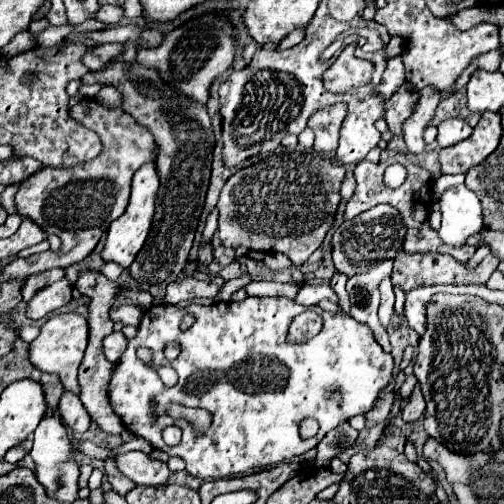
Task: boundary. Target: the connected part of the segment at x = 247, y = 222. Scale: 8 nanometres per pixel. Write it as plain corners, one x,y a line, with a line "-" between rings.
282,152
270,154
266,160
260,160
248,168
234,172
222,188
218,200
218,236
224,246
236,248
244,246
246,250
258,252
280,252
286,254
294,266
302,266
314,250
320,248
328,230
332,228
336,208
340,204
340,184
344,180
346,168
320,152

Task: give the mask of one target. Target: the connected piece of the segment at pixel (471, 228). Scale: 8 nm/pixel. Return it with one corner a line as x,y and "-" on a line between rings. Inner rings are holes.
464,184
448,188
440,196
440,238
450,246
462,246
470,234
482,230
482,208
478,196

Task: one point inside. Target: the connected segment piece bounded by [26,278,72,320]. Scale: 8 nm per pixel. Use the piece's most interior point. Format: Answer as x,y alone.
52,297

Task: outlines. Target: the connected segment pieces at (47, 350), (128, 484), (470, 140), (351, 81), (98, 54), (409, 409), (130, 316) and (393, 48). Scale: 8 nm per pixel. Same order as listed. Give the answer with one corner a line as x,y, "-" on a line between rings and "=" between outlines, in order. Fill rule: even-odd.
74,312
52,316
40,326
40,334
36,336
36,340
30,342
30,364
34,364
42,372
58,374
62,384
64,384
64,390
80,394
76,374
78,374
78,366
84,358
86,344
88,344
88,322
86,322
86,318
82,318
80,314
74,314
=
106,458
106,460
104,460
104,470
106,470
106,474
108,474
108,480
110,480
110,484
112,484
112,490
118,492
120,496
126,496
126,494
136,486
132,480
128,480
126,476
122,476
122,474
118,472
118,468
116,468
116,464
114,464
114,458
=
484,112
480,122
474,126
474,132
440,152
440,164
444,174
466,174
472,166
480,164
488,154
492,154
500,142
502,126
500,114
=
348,46
336,62
326,70
324,84
330,92
346,92
350,88
360,88
370,84
372,64
366,60
358,60
354,56
354,48
=
98,44
92,50
88,50
82,58
82,62
90,68
90,70
100,70
104,68
112,58
122,56
122,44
-
94,62
94,66
92,66
=
416,384
416,388
412,390
412,396
408,398
408,402
402,408
402,418
404,418
404,422
416,422
422,414
424,414
424,397
=
122,304
110,312
110,318
112,318
112,322
122,322
124,326
136,326
142,318
142,310
134,308
130,304
=
393,36
387,45
386,57
392,59
393,57
400,55
402,50
404,50
404,40
398,36

